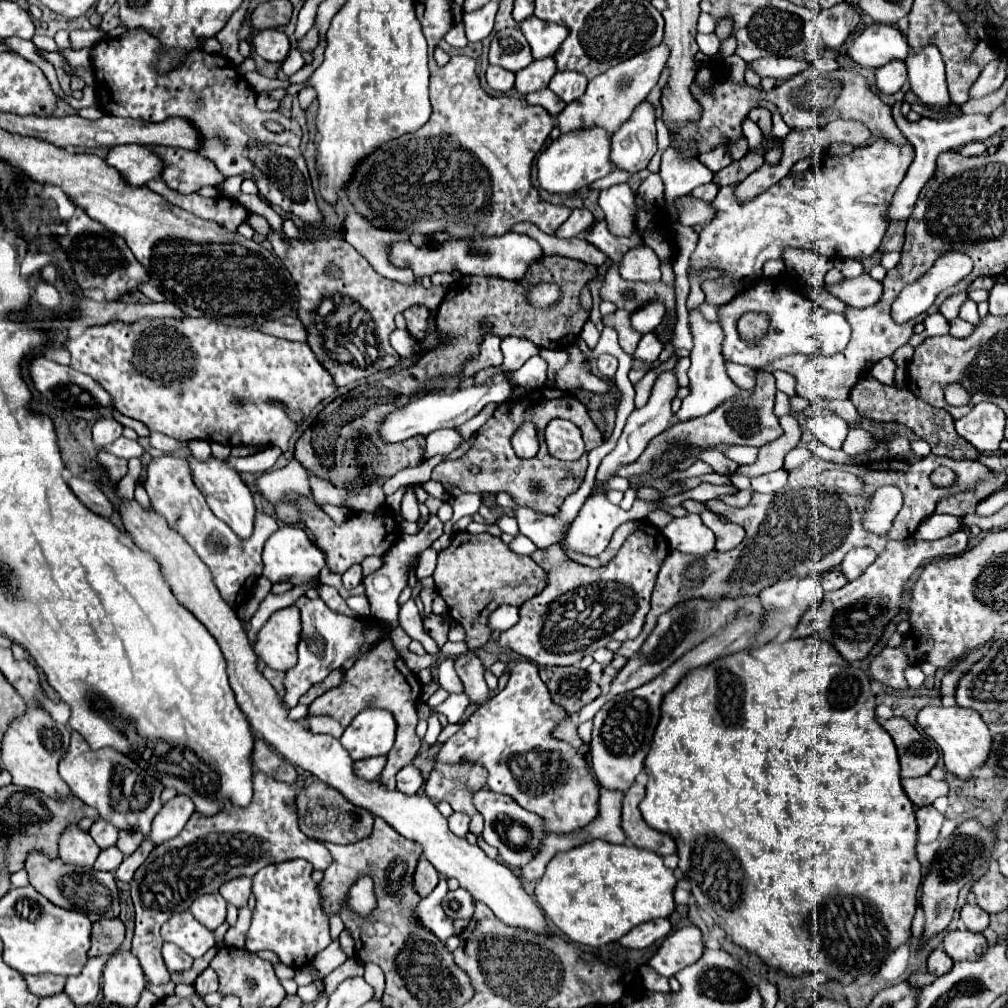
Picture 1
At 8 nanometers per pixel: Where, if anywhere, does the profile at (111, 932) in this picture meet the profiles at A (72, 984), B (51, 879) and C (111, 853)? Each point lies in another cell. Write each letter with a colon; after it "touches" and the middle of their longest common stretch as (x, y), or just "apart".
A: touches (98, 955)
B: touches (105, 918)
C: apart

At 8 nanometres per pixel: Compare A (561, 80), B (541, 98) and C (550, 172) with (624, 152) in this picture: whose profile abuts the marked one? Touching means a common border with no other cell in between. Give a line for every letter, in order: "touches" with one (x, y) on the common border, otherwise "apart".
A: apart
B: apart
C: touches (609, 154)

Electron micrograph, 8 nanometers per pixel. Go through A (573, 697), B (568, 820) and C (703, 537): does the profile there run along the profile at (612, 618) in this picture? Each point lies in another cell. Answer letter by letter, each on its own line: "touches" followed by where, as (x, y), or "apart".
A: touches (558, 666)
B: touches (530, 661)
C: touches (666, 539)

